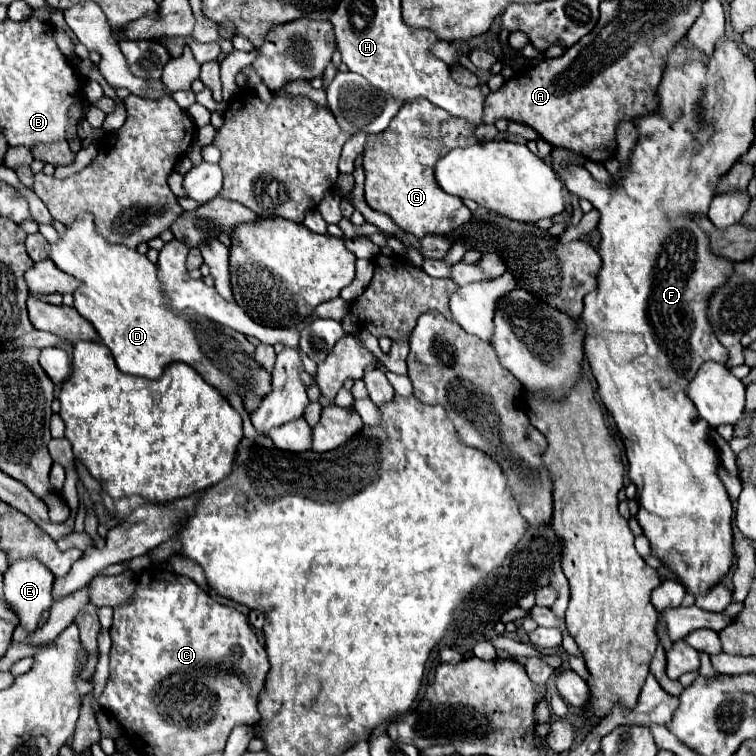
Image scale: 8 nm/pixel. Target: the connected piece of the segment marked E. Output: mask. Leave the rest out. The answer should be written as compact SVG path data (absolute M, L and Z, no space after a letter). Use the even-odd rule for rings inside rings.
M19 560L5 572L5 600L19 616L21 628L37 628L43 610L53 604L53 574L37 560Z

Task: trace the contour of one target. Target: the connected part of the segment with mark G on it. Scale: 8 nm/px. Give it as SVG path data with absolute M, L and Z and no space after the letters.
M409 100L401 106L385 132L367 138L367 148L363 150L367 204L387 214L403 232L415 234L417 238L427 234L449 236L455 228L471 220L471 210L461 198L443 192L435 184L435 164L447 150L475 142L473 124L447 116L447 112L429 100Z

